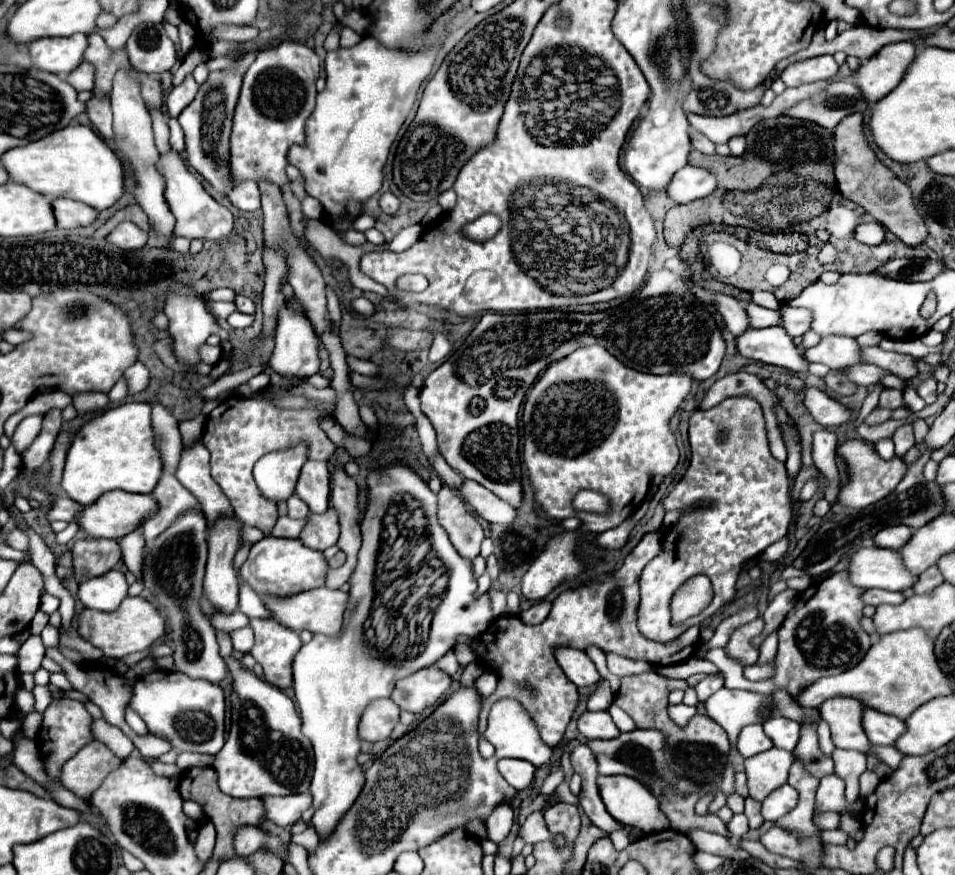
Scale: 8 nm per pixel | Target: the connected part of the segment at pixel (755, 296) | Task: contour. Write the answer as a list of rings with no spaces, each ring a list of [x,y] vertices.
[[[752,292],[752,300],[770,310],[778,310],[782,306],[782,302],[776,300],[776,296],[772,292]]]

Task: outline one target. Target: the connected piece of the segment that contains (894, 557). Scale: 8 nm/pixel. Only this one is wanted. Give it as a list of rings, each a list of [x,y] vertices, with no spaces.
[[[860,548],[850,562],[850,582],[862,588],[884,588],[884,590],[906,590],[912,588],[918,576],[902,564],[898,550],[886,548]]]

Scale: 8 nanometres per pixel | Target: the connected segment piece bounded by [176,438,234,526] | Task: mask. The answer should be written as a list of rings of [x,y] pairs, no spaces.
[[[198,438],[192,446],[182,448],[176,478],[198,498],[202,510],[206,510],[206,518],[210,518],[210,526],[218,520],[218,516],[234,514],[230,500],[210,476],[210,452],[204,448],[202,438]]]

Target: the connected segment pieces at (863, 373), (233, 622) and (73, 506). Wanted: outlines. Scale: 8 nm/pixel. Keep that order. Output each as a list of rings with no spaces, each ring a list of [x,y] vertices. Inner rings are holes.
[[[854,366],[854,370],[844,370],[842,374],[846,374],[850,380],[854,380],[856,384],[862,384],[862,386],[870,386],[870,384],[880,384],[880,380],[890,374],[888,370],[880,368],[880,366]]]
[[[239,611],[230,615],[208,615],[208,619],[216,630],[224,632],[231,632],[232,630],[243,628],[249,624],[249,618]]]
[[[60,496],[56,500],[56,504],[52,506],[52,510],[48,512],[48,520],[66,520],[66,522],[72,522],[78,518],[78,514],[84,510],[82,504],[78,504],[76,500],[68,498],[68,496]]]

